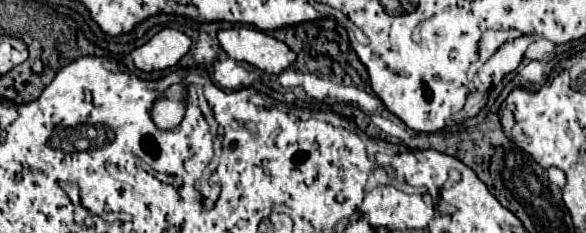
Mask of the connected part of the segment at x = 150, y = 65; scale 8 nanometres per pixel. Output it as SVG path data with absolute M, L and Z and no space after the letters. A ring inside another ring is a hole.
M162 29L146 45L132 51L134 65L144 71L164 71L174 67L190 49L190 37L176 29Z

